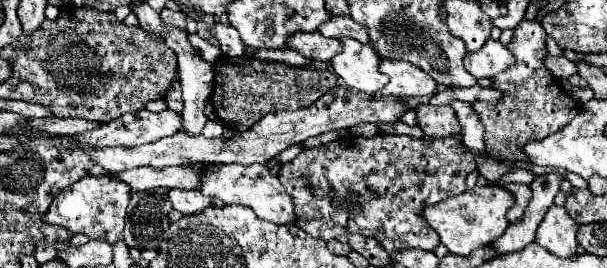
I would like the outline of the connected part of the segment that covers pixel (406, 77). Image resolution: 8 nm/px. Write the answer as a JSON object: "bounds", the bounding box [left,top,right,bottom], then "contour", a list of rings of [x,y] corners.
{"bounds":[374,60,438,98],"contour":[[[382,60],[380,72],[384,72],[390,80],[380,92],[376,92],[374,98],[432,96],[436,92],[436,86],[438,86],[428,74],[424,74],[420,68],[416,68],[414,64],[408,64],[404,60],[398,60],[398,62]]]}

